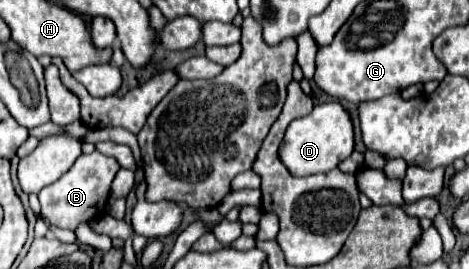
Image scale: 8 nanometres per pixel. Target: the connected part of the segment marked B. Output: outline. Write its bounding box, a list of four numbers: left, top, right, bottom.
[39,151,119,229]

